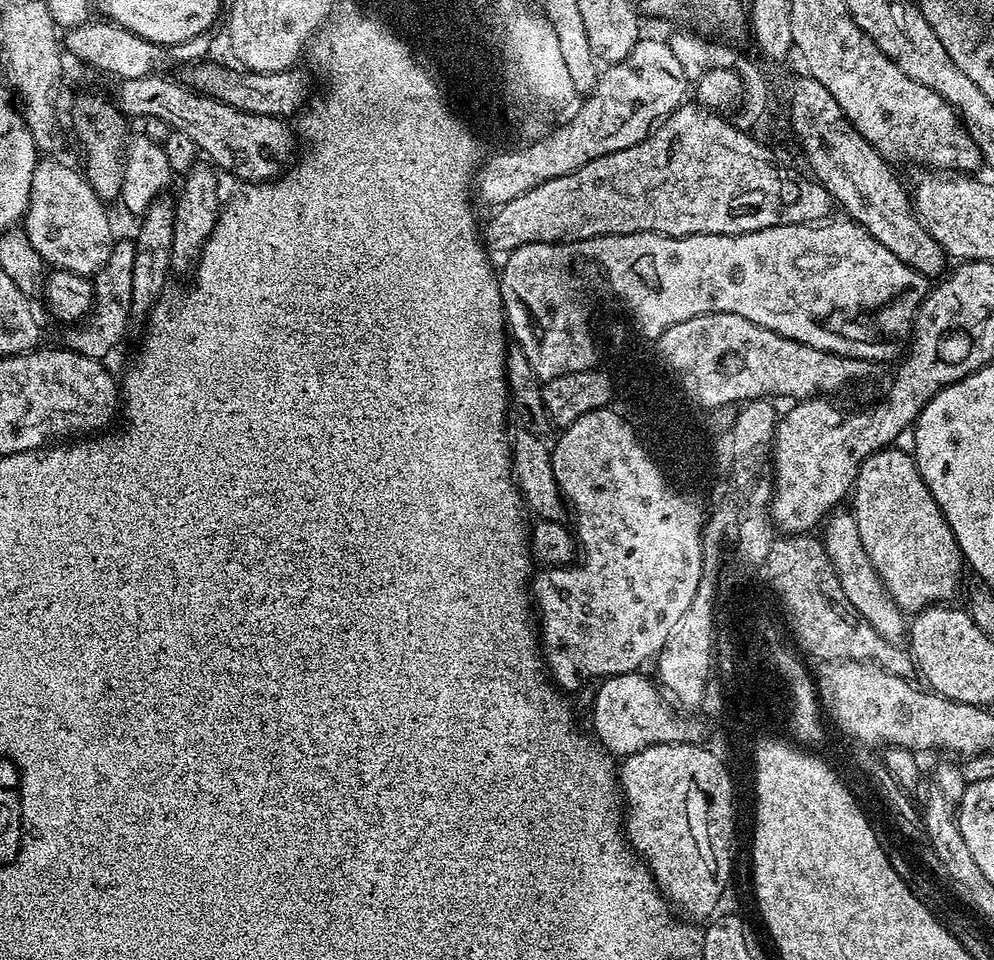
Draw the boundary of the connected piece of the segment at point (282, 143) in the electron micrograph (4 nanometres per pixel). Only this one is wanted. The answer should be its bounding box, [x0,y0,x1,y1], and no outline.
[183,94,294,182]

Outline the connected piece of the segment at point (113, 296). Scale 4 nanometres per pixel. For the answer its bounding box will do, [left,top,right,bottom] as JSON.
[66,239,135,361]

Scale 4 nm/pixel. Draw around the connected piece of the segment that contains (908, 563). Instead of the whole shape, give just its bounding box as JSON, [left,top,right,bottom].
[854,446,966,614]

